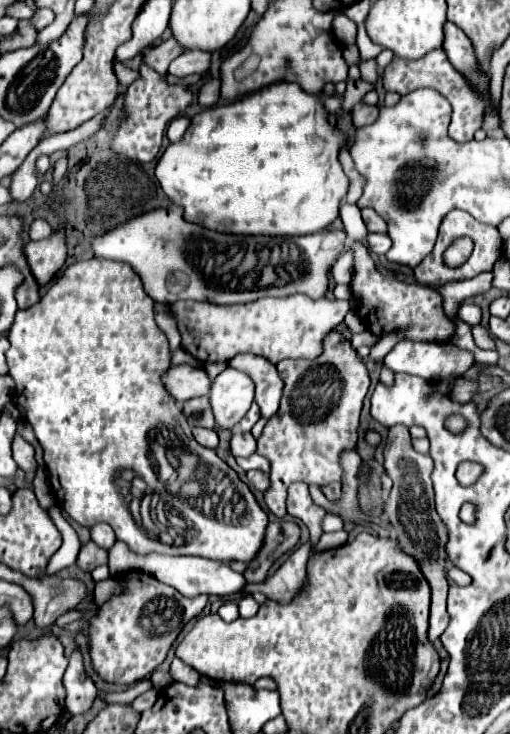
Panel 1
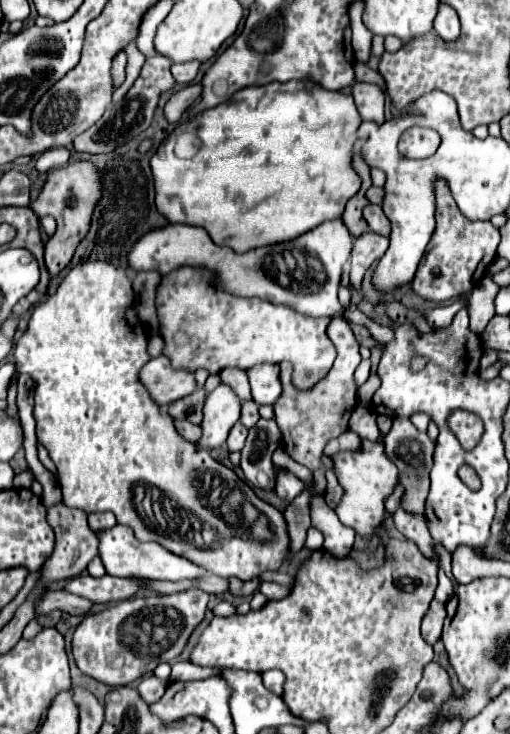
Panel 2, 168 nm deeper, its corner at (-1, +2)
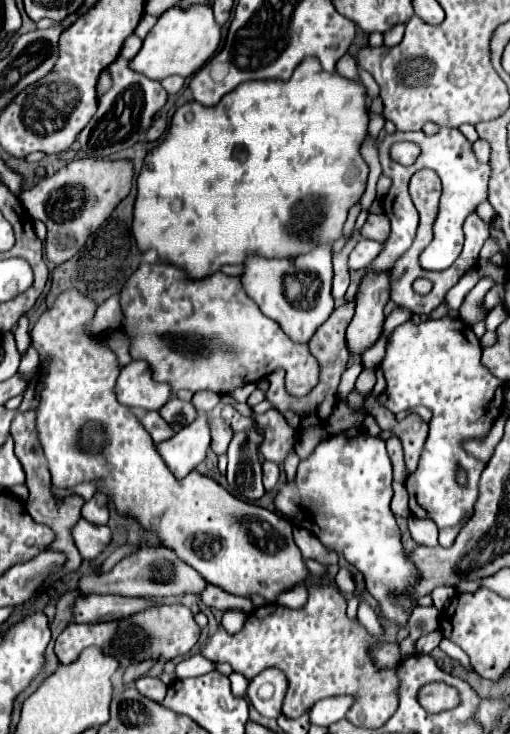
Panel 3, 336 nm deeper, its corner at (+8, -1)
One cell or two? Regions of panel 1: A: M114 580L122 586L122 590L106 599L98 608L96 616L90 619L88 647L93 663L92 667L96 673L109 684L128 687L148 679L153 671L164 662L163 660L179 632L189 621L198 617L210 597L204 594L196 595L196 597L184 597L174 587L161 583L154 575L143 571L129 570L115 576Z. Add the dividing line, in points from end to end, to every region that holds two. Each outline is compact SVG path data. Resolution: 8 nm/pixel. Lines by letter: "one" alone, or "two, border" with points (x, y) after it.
A: one

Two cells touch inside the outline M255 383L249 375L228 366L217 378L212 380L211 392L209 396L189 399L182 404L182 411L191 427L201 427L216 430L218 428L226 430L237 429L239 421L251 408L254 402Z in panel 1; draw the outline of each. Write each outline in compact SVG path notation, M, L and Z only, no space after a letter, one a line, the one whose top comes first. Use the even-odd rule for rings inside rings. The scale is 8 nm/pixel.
M228 366L212 380L209 392L217 429L237 429L254 402L255 383L249 375Z
M208 396L189 399L189 401L182 404L182 411L191 427L217 429L217 422L210 407Z

